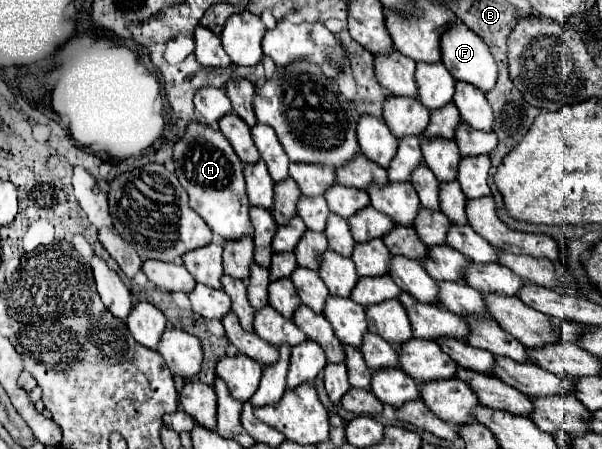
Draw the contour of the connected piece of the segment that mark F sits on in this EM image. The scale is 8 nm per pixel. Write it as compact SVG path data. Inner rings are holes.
M456 21L456 29L450 29L440 41L446 69L456 81L464 81L488 93L498 79L498 67L488 51L488 45L466 25Z

